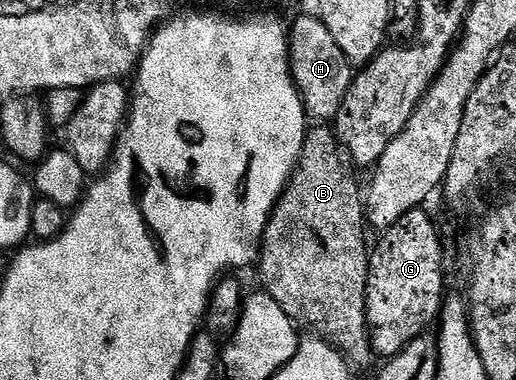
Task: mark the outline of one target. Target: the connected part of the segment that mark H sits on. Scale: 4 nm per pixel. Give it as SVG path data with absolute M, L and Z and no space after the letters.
M320 16L301 17L288 30L289 35L289 70L293 73L293 82L301 92L301 102L305 105L305 112L314 122L329 123L341 112L347 91L351 87L355 76L354 66L350 65L347 55L339 51L339 43L331 36L331 31L321 22Z

